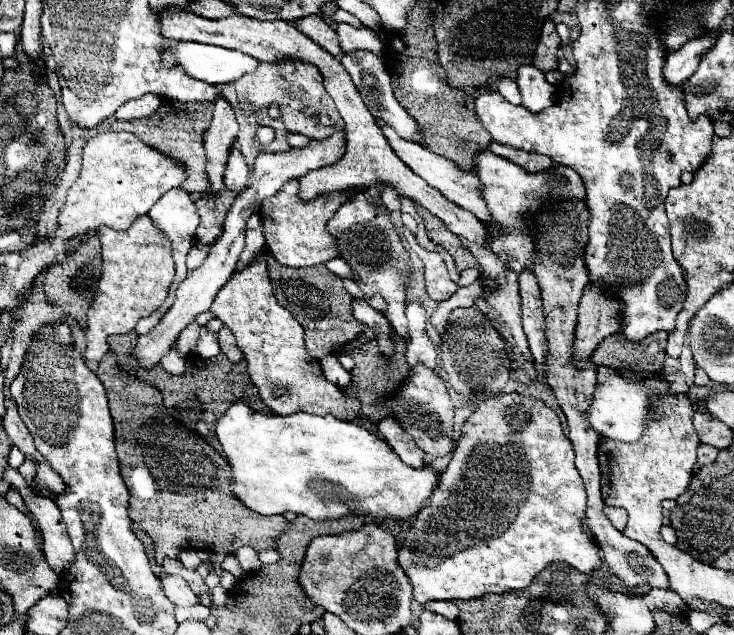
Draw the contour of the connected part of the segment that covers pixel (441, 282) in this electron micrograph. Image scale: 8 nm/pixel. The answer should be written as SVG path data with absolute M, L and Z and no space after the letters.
M401 226L399 230L401 230L401 236L407 240L409 248L411 248L411 250L423 260L423 264L425 264L425 288L427 288L427 294L431 296L431 300L443 302L443 300L451 298L451 296L457 292L459 286L457 286L455 282L451 282L451 278L449 278L449 274L447 274L447 268L445 268L445 264L443 264L441 254L423 250L423 248L415 242L413 234L411 234L405 226Z

